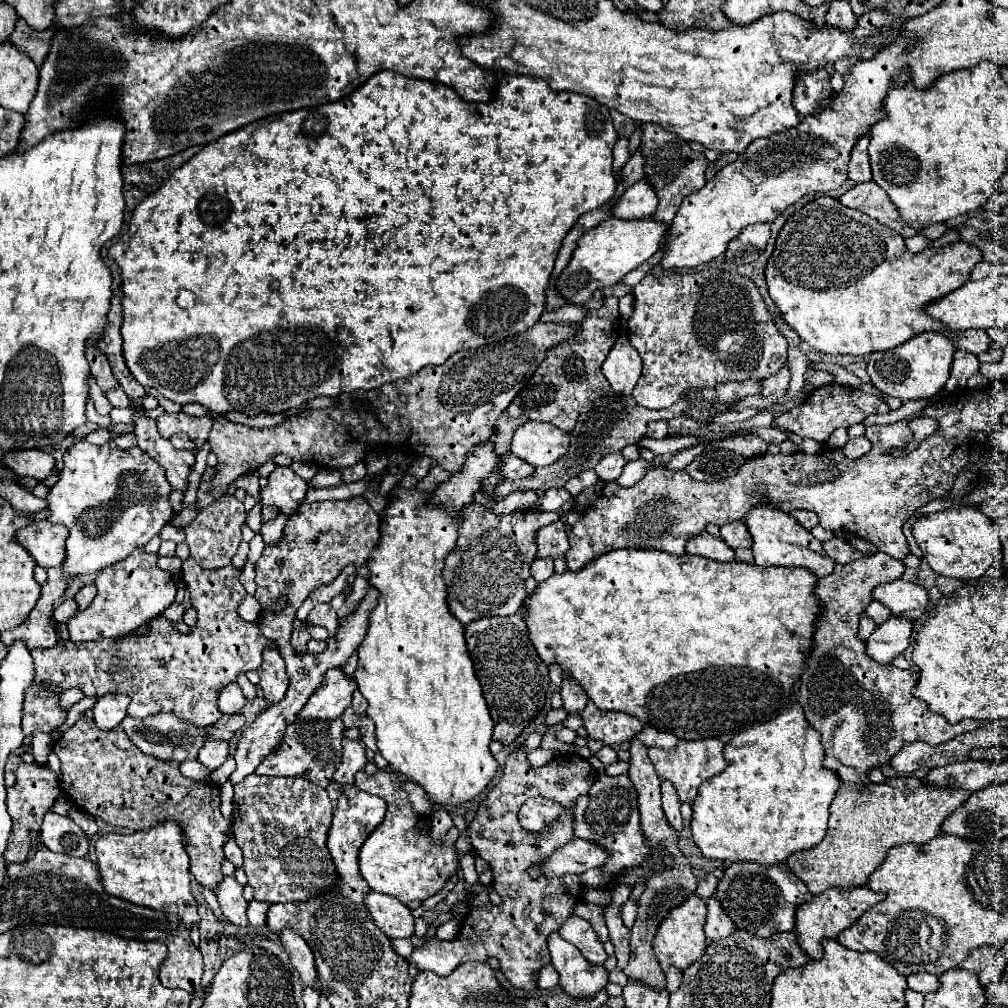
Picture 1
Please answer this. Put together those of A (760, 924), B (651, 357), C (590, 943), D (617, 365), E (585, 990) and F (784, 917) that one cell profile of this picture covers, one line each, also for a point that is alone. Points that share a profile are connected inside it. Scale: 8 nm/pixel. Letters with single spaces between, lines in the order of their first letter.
A F
B
C
D
E

